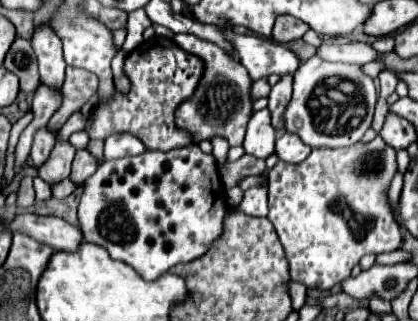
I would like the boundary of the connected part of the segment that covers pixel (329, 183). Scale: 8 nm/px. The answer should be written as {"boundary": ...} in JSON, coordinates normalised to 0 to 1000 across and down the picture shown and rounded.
{"boundary":[[[907,424],[883,449],[749,461],[715,511],[663,505],[644,536],[639,679],[682,773],[701,879],[792,903],[835,866],[873,791],[907,798],[959,773],[959,717],[916,623],[945,536],[945,467]]]}

